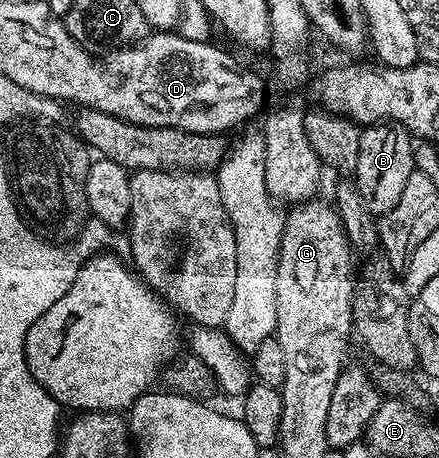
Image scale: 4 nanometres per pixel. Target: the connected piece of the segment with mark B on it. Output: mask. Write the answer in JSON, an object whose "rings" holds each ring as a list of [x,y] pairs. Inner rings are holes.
{"rings":[[[375,123],[359,132],[360,151],[352,181],[360,195],[362,206],[371,215],[381,215],[392,211],[392,207],[400,203],[404,183],[408,183],[408,175],[412,175],[416,168],[414,149],[410,146],[410,141],[412,142],[411,134],[397,123]]]}

